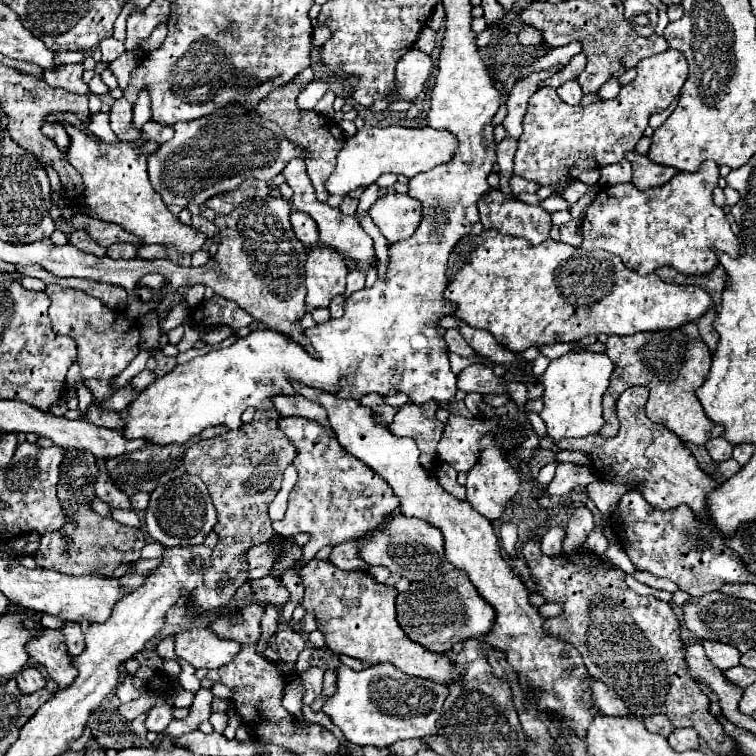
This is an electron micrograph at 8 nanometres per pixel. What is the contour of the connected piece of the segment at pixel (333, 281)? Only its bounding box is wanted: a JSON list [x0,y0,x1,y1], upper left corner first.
[305,246,347,306]

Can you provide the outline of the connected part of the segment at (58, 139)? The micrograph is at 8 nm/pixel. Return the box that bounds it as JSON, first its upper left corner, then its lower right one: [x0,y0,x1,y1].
[43,122,71,150]

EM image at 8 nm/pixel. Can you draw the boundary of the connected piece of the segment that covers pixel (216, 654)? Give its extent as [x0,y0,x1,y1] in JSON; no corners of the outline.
[173,626,239,668]

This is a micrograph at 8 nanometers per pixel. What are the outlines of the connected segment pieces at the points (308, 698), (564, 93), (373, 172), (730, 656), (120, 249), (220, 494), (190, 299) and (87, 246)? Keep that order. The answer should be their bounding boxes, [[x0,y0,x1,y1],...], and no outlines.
[[301,666,323,704],[557,80,583,104],[327,126,459,196],[703,640,741,670],[107,244,137,258],[183,410,295,614],[187,284,205,308],[69,228,105,256]]

